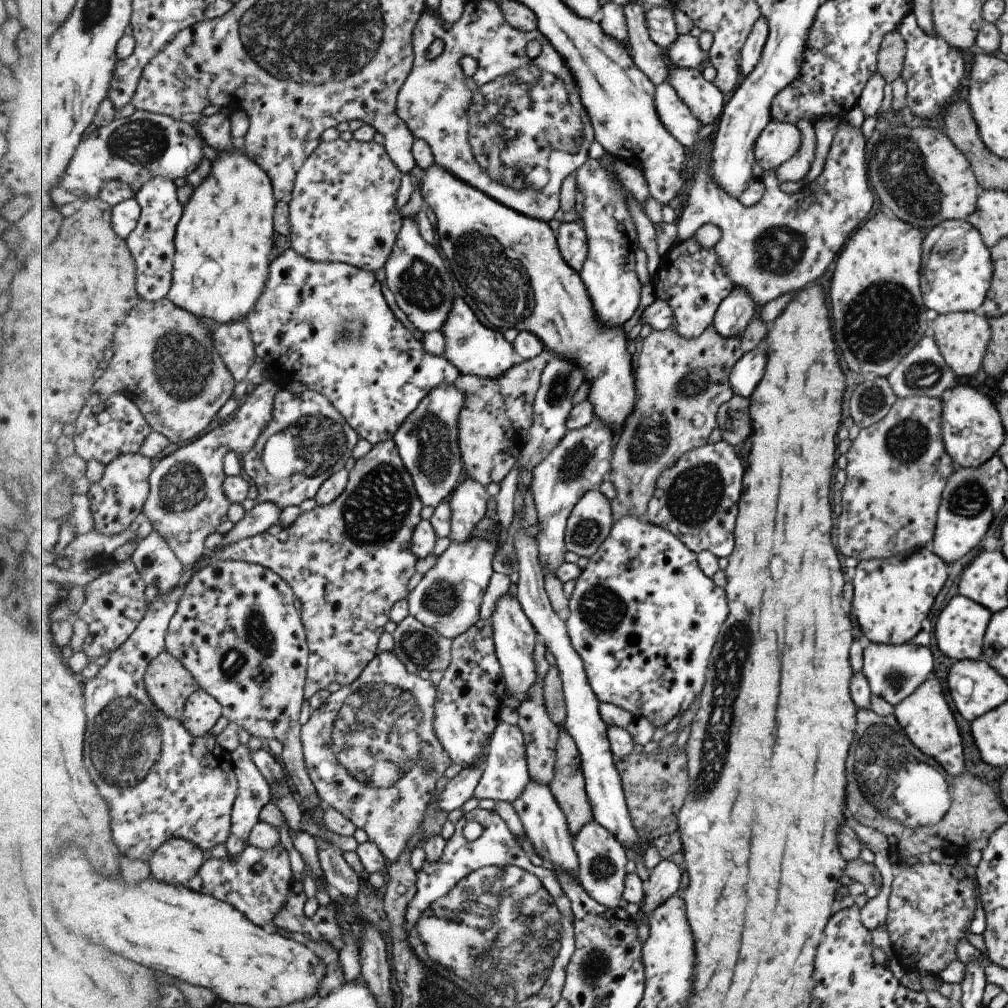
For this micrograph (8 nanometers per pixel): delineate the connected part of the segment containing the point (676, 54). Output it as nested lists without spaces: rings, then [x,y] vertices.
[[[679,35],[666,51],[667,57],[675,67],[687,67],[690,69],[701,69],[709,61],[710,54],[702,49],[700,37]]]

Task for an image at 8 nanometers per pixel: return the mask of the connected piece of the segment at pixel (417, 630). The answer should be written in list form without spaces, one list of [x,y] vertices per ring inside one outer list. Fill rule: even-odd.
[[[413,615],[398,623],[392,635],[395,642],[393,652],[411,674],[444,673],[451,666],[453,639],[425,626]]]

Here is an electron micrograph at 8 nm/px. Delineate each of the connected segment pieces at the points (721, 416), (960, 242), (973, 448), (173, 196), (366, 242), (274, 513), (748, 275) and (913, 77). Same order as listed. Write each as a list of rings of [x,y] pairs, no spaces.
[[[735,395],[725,402],[718,412],[718,428],[723,440],[738,447],[747,436],[751,436],[750,399]]]
[[[947,219],[946,221],[940,222],[936,224],[933,228],[930,228],[923,237],[921,243],[921,266],[920,266],[920,292],[922,294],[922,303],[926,309],[931,308],[931,310],[935,310],[937,314],[945,314],[952,312],[969,312],[974,311],[976,308],[981,306],[983,299],[985,298],[988,286],[991,282],[992,275],[992,264],[990,259],[990,254],[988,248],[983,244],[981,235],[971,226],[967,221],[959,220],[959,219]]]
[[[961,381],[941,393],[940,433],[943,448],[953,464],[959,467],[975,468],[997,452],[1004,439],[1002,422],[990,397],[980,388],[971,387]]]
[[[164,176],[153,177],[143,184],[136,193],[136,199],[142,206],[142,217],[128,236],[127,244],[136,260],[141,299],[156,303],[168,298],[174,283],[176,232],[184,215],[184,205],[179,200],[177,184]]]
[[[340,137],[334,141],[321,142],[296,178],[290,204],[291,248],[319,262],[344,262],[373,272],[381,270],[389,260],[403,226],[404,217],[397,210],[397,192],[401,188],[403,173],[390,157],[385,144],[363,142],[355,138],[346,141]]]
[[[273,503],[255,505],[234,527],[224,535],[219,546],[232,545],[240,540],[263,534],[280,522],[282,508]]]
[[[665,81],[656,85],[655,106],[659,118],[670,130],[670,133],[678,138],[685,146],[691,148],[693,153],[699,155],[699,168],[694,176],[694,181],[688,185],[686,191],[686,207],[680,216],[675,243],[688,241],[694,234],[707,223],[716,224],[722,230],[721,240],[714,248],[724,270],[734,284],[735,289],[745,289],[755,301],[756,306],[764,307],[771,301],[777,301],[787,293],[795,293],[811,280],[817,280],[825,268],[833,262],[835,254],[845,245],[845,240],[858,228],[859,222],[863,222],[871,210],[873,196],[868,185],[865,156],[866,138],[860,128],[854,128],[843,117],[838,122],[836,133],[833,135],[829,150],[827,151],[821,172],[798,193],[787,194],[781,188],[774,170],[764,170],[761,181],[765,182],[765,194],[763,198],[753,206],[745,206],[739,199],[727,194],[727,191],[719,186],[710,175],[710,162],[712,161],[712,145],[708,142],[697,144],[697,132],[703,125],[702,122],[690,111],[690,108],[681,100],[675,87]]]
[[[909,11],[897,28],[904,40],[904,59],[900,77],[905,80],[906,106],[928,124],[933,122],[941,108],[953,102],[963,78],[963,58],[959,50],[950,47],[939,35],[924,33],[916,24],[915,15]]]

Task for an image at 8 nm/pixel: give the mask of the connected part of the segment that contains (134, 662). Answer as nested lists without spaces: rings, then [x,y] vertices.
[[[195,566],[188,567],[184,570],[180,580],[180,585],[172,590],[172,593],[159,595],[150,603],[149,609],[146,612],[146,617],[139,623],[138,629],[135,630],[133,636],[127,641],[121,649],[110,655],[106,665],[102,667],[97,675],[89,679],[86,684],[86,713],[88,718],[87,738],[86,738],[86,754],[85,762],[91,778],[94,783],[99,786],[100,793],[106,799],[110,806],[110,814],[112,818],[112,829],[115,830],[115,842],[119,842],[119,848],[123,850],[123,854],[127,854],[129,858],[150,862],[154,857],[156,850],[171,839],[185,839],[197,845],[202,851],[211,850],[217,844],[226,844],[231,838],[232,833],[232,814],[234,811],[234,802],[237,800],[240,791],[235,765],[232,759],[232,752],[220,748],[219,742],[215,741],[214,736],[205,735],[204,737],[196,737],[187,730],[187,727],[180,721],[168,717],[150,697],[146,689],[146,674],[151,664],[155,662],[158,656],[166,650],[166,636],[170,628],[171,619],[178,612],[178,604],[185,592],[186,586],[191,582],[191,579],[196,573]]]

